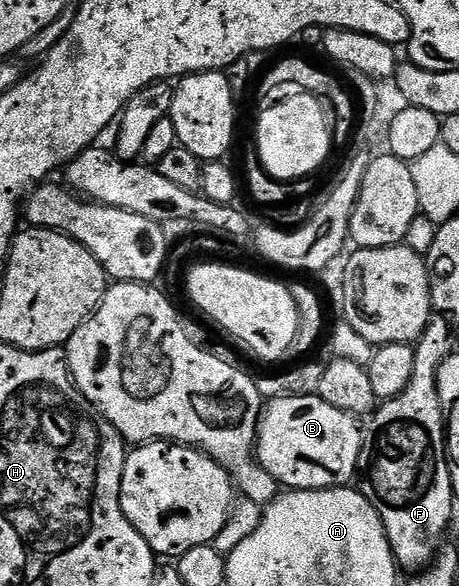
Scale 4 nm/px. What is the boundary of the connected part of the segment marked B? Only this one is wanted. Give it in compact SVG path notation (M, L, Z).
M317 394L314 396L294 396L293 398L273 398L262 405L257 433L257 459L261 467L284 489L301 492L316 492L322 488L342 488L356 479L359 459L363 449L364 429L359 429L360 421L337 406L329 406Z

